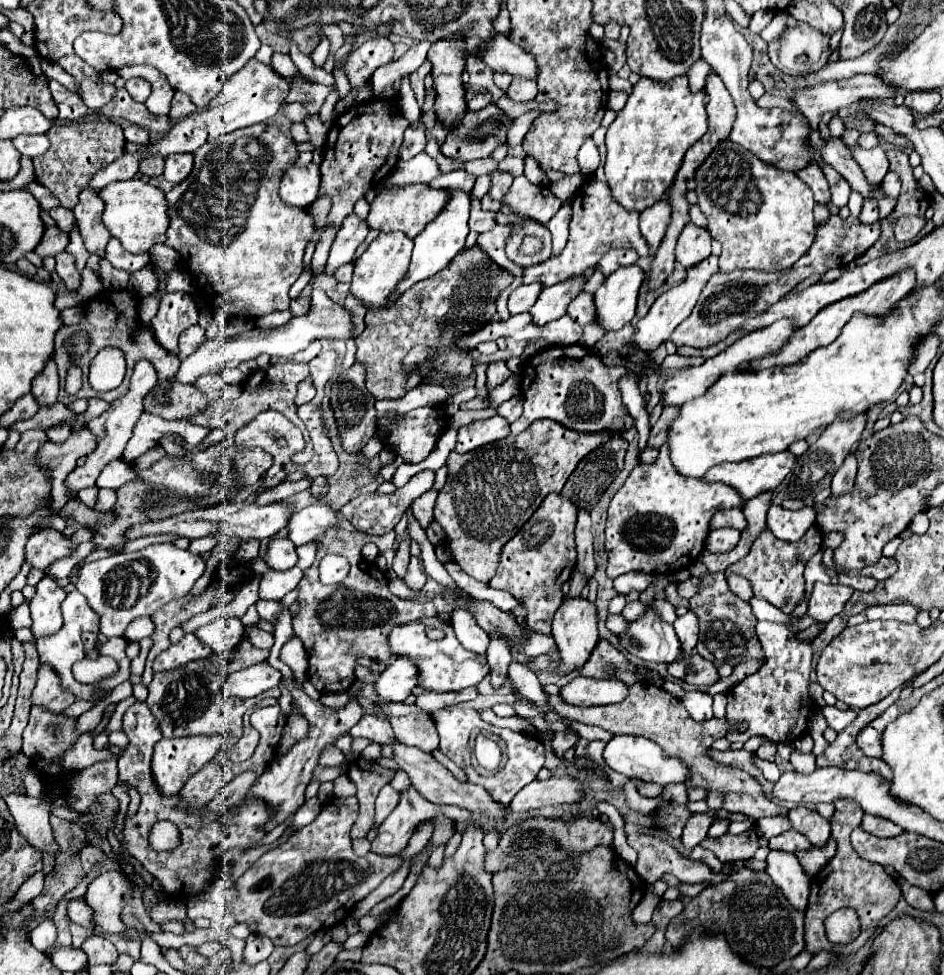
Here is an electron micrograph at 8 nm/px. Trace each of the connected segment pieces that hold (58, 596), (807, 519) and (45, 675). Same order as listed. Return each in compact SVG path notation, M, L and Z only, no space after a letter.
M44 577L36 585L36 595L30 601L30 613L32 613L32 635L34 639L48 637L52 633L58 633L63 626L62 611L60 605L66 599L64 589L52 579Z
M772 505L768 511L768 529L774 537L784 541L798 541L810 525L816 523L816 513L812 507L800 511L788 511L784 507Z
M42 663L38 669L38 683L32 691L32 703L42 703L42 707L50 707L50 711L64 711L74 701L76 695L62 687L60 675L48 663Z

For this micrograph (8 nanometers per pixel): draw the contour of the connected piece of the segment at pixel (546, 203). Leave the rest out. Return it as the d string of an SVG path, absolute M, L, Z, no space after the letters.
M520 175L504 195L500 211L504 215L522 213L546 225L558 207L562 207L562 201L550 191L548 185L534 185L524 175Z

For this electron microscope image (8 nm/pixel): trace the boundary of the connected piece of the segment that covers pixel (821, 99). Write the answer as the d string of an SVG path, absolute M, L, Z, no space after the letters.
M854 75L850 79L844 79L844 81L830 81L830 83L822 83L814 89L806 89L806 91L798 91L798 95L794 95L794 103L798 105L798 109L808 117L810 121L810 127L812 129L818 129L818 123L822 119L824 113L834 113L834 111L840 111L842 107L846 105L852 105L860 99L874 99L874 101L886 101L890 97L894 97L896 93L900 93L898 87L894 85L886 85L882 81L882 77L878 75Z

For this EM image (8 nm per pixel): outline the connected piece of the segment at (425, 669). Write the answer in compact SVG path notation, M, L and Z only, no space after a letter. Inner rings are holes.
M434 619L434 623L414 621L414 623L394 627L394 631L390 633L390 649L396 655L402 655L402 657L406 655L406 657L414 659L414 663L418 665L418 671L420 671L420 685L428 691L460 691L460 689L466 689L470 685L478 685L490 673L488 661L484 657L478 657L478 655L472 655L466 651L458 643L453 627L444 621L438 623L438 619ZM428 625L442 629L446 633L446 637L440 641L428 639L426 637Z

